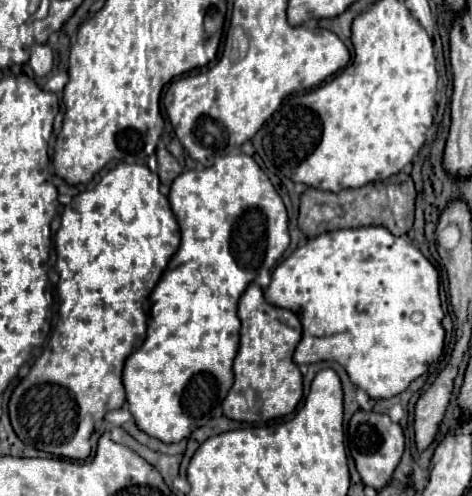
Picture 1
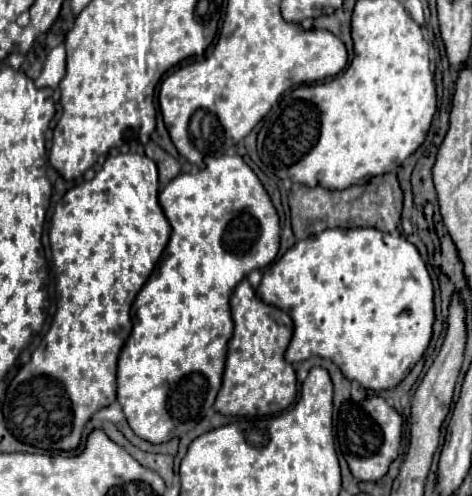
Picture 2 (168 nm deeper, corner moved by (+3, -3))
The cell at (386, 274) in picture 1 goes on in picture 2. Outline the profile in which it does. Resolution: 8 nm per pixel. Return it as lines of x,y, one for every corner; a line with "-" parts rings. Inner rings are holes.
332,228
332,230
324,230
322,234
304,238
300,242
296,242
280,260
272,262
266,270
266,274
262,276
260,288
256,290
258,298
262,298
264,302
278,306
280,310
288,312
290,318
294,320
294,336
292,342
286,350
286,360
288,362
304,362
310,356
322,356
322,358
330,358
348,380
356,380
360,382
362,388
366,390
390,390
396,388
406,376
408,372
414,368
414,364
424,356
430,340
432,340
432,324
435,321
434,288
432,288
432,278
428,274
428,268
422,260
422,256
418,254
416,246
410,244
406,237
398,230
392,233
380,232
376,228
352,228
352,230
340,230
340,228

